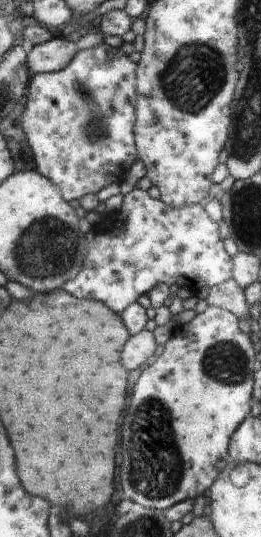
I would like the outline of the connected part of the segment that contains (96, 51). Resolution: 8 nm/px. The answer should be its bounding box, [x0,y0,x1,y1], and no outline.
[18,43,140,202]

